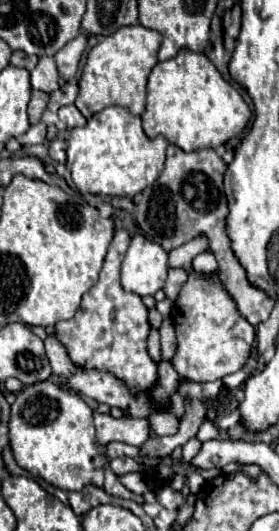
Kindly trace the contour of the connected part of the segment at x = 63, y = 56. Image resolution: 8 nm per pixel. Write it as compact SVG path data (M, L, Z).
M80 31L80 35L76 39L72 39L70 43L66 43L56 55L54 61L58 65L58 73L64 81L70 81L72 77L76 77L78 73L78 65L80 65L80 57L86 49L86 33Z

